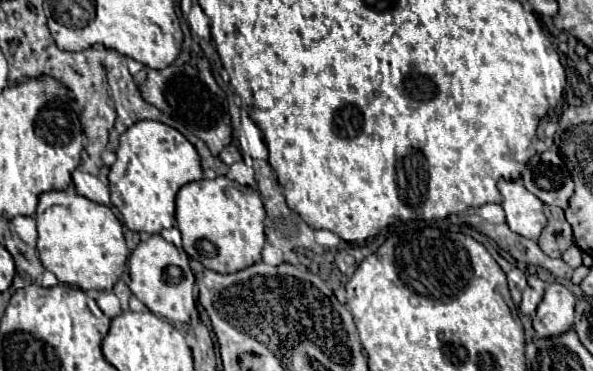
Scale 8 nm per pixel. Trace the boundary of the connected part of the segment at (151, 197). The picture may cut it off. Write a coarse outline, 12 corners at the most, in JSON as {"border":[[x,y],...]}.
{"border":[[161,121],[119,137],[111,203],[127,229],[175,225],[175,197],[203,179],[197,149]]}

